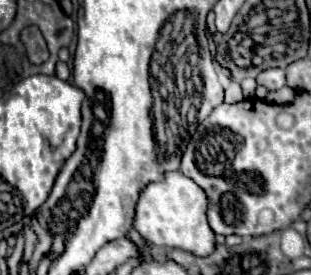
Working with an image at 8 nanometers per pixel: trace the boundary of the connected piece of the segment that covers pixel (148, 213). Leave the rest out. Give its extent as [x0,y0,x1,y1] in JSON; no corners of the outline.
[133,170,215,256]

